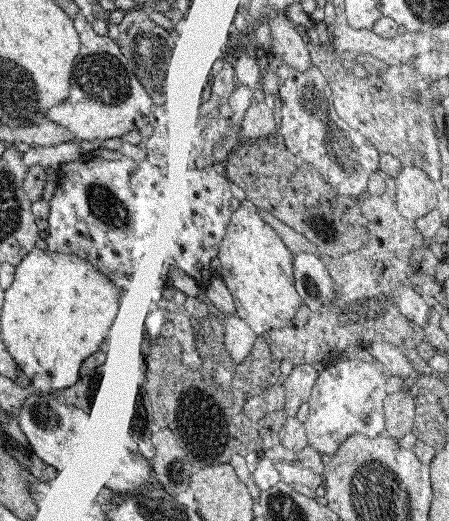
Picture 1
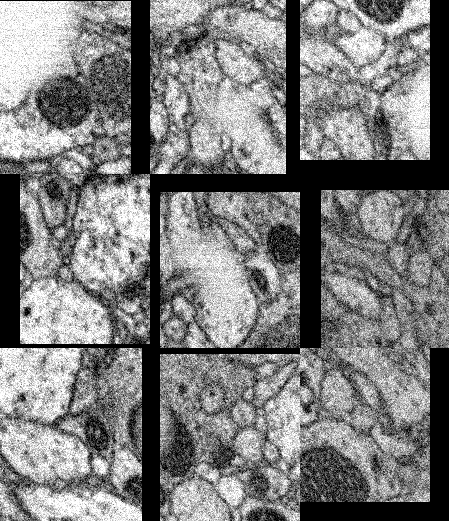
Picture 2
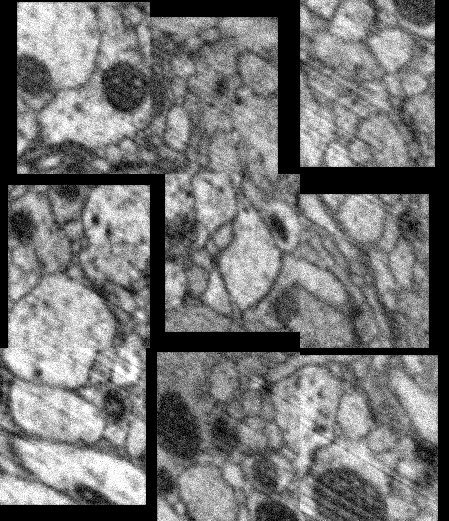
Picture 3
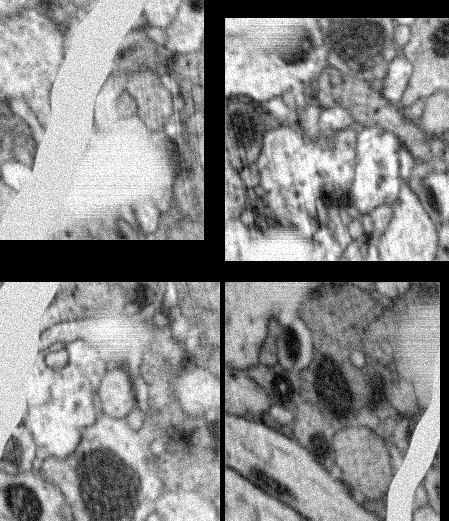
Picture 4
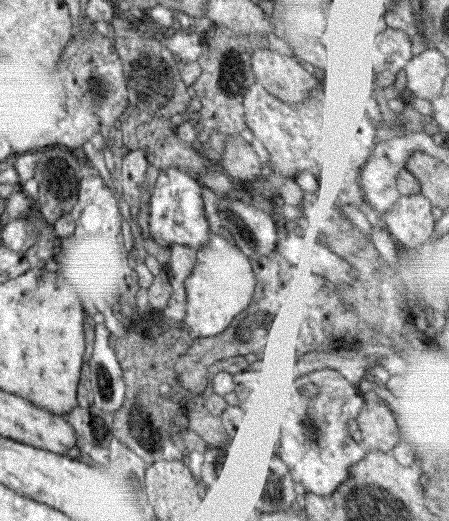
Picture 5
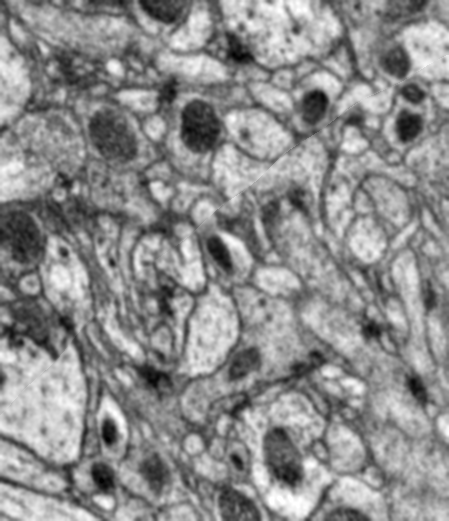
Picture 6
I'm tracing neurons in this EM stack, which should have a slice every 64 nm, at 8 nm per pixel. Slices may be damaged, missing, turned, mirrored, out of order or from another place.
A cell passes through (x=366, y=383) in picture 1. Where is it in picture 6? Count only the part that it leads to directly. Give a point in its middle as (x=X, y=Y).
(x=292, y=481)

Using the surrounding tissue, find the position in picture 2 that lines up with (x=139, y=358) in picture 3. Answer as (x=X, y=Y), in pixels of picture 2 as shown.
(x=119, y=391)

